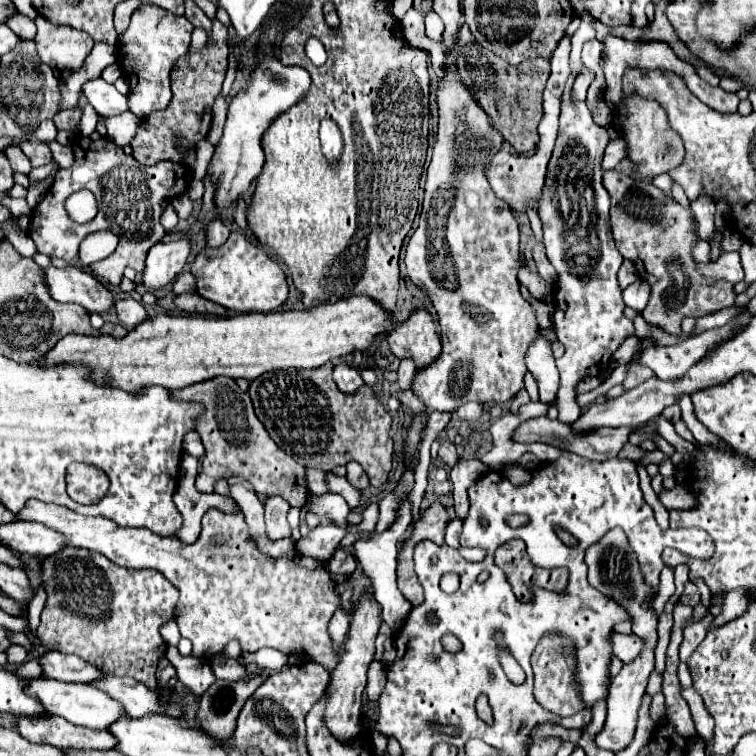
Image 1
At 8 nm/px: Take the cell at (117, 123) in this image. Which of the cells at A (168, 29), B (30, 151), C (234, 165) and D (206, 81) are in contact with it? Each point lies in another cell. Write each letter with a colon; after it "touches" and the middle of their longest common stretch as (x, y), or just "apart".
A: touches (134, 114)
B: apart
C: apart
D: touches (135, 133)

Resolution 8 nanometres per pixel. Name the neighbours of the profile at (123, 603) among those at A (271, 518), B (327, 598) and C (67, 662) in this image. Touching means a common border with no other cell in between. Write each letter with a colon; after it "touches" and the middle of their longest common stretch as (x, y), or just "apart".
A: apart
B: touches (135, 569)
C: touches (78, 657)

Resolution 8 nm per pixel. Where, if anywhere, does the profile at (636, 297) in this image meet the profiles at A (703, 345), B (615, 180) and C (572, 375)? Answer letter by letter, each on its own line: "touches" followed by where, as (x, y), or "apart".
A: apart
B: touches (650, 292)
C: touches (623, 299)

